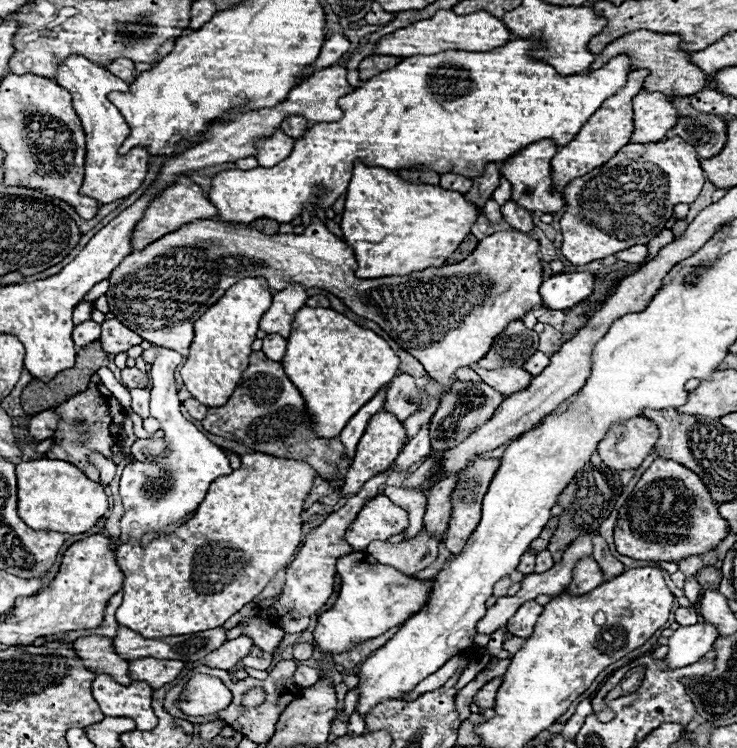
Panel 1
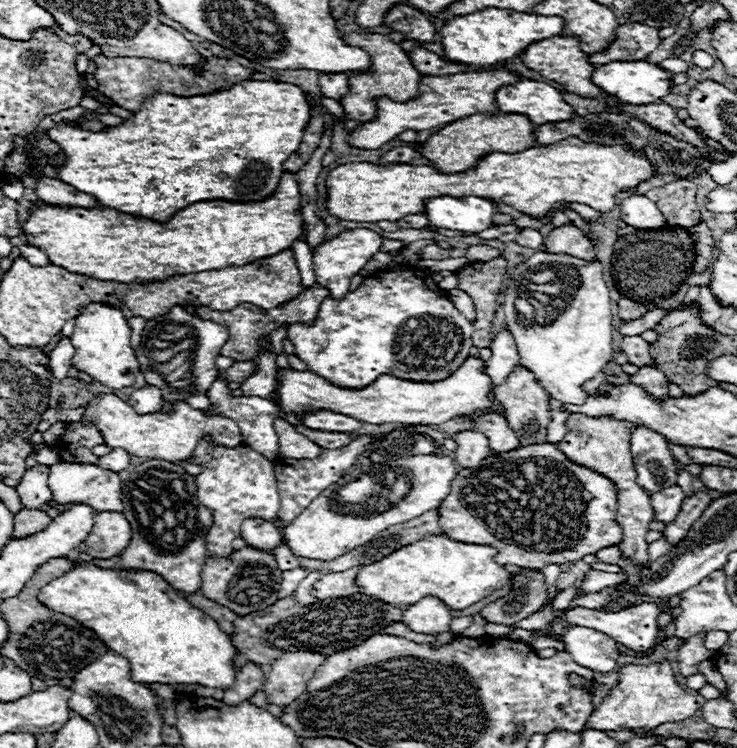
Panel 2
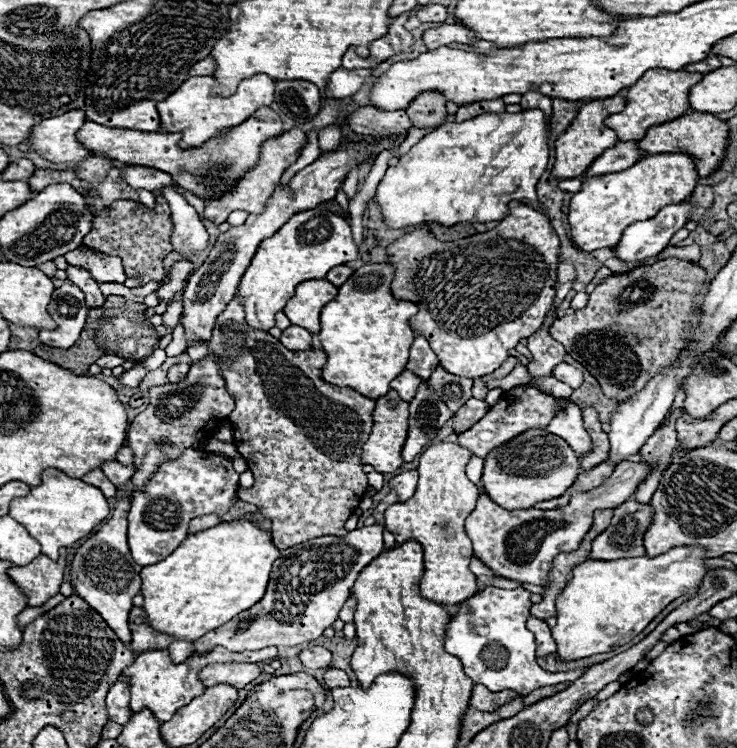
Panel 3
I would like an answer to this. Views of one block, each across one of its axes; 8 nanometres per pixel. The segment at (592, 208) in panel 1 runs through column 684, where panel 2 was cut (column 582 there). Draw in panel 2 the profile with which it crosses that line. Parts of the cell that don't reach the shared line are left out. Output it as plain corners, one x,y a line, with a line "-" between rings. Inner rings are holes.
566,138
558,144
536,146
516,154
488,154
476,168
456,174
444,174
432,166
414,164
370,164
350,162
340,164
328,172
326,178
326,210
352,222
380,222
398,220
408,214
422,212
422,200
426,196
482,196
492,202
506,202
520,214
544,216
556,202
580,202
592,206
598,212
614,210
614,196
636,188
640,182
650,180
654,170
650,162
632,154
628,148
600,146
582,142
578,138

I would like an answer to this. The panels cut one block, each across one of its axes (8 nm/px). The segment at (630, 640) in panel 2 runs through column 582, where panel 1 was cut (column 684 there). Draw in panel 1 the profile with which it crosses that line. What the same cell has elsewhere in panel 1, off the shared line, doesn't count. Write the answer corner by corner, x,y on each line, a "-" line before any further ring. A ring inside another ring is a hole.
694,606
692,608
678,608
674,616
676,616
676,622
680,626
692,626
698,622
698,612

